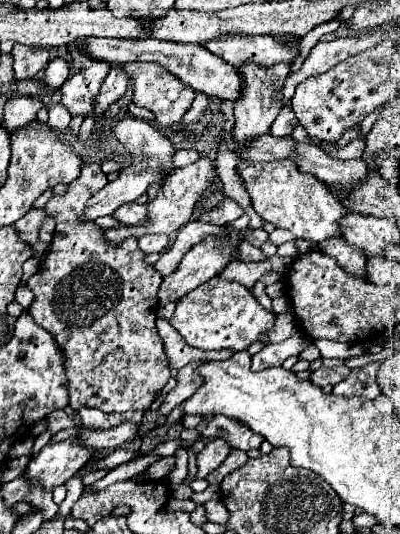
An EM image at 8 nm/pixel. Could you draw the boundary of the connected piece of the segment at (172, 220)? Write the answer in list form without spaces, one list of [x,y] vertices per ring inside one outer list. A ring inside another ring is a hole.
[[[200,157],[196,163],[174,169],[166,175],[166,181],[162,181],[160,191],[156,193],[156,197],[152,201],[148,201],[148,213],[150,213],[150,221],[146,225],[118,225],[114,229],[104,229],[106,241],[110,241],[110,245],[120,245],[124,239],[128,237],[142,237],[146,233],[164,233],[164,235],[172,235],[176,233],[180,227],[184,227],[194,211],[194,205],[202,199],[204,191],[216,181],[216,167],[208,157]]]

